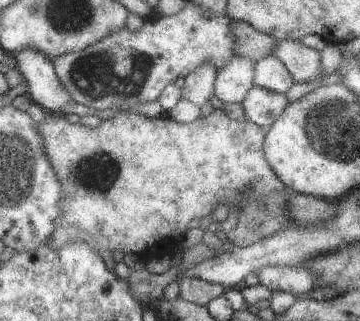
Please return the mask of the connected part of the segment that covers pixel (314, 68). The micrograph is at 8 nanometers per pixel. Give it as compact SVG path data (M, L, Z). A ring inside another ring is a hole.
M299 41L274 42L272 55L288 70L292 82L309 83L322 79L319 52L302 45Z

